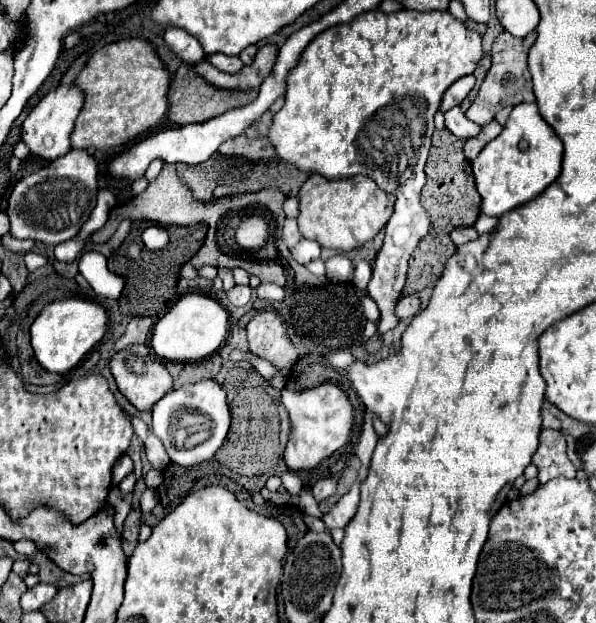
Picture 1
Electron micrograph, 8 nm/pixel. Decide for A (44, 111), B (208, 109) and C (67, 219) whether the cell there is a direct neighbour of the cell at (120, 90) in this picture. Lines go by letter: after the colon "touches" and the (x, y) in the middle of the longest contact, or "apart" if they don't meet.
A: touches (79, 112)
B: touches (168, 96)
C: touches (80, 149)

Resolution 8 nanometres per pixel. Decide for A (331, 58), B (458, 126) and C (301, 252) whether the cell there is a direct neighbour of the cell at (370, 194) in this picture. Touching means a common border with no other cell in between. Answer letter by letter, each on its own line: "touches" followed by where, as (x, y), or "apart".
A: touches (371, 180)
B: apart
C: touches (313, 240)

